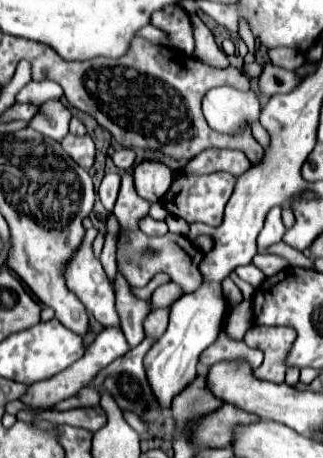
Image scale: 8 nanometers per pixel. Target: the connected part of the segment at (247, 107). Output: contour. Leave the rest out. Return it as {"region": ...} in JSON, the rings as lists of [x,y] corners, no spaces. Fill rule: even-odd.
{"region":[[[229,86],[211,88],[203,98],[207,124],[221,134],[239,134],[259,120],[261,100],[255,90],[233,90]]]}

